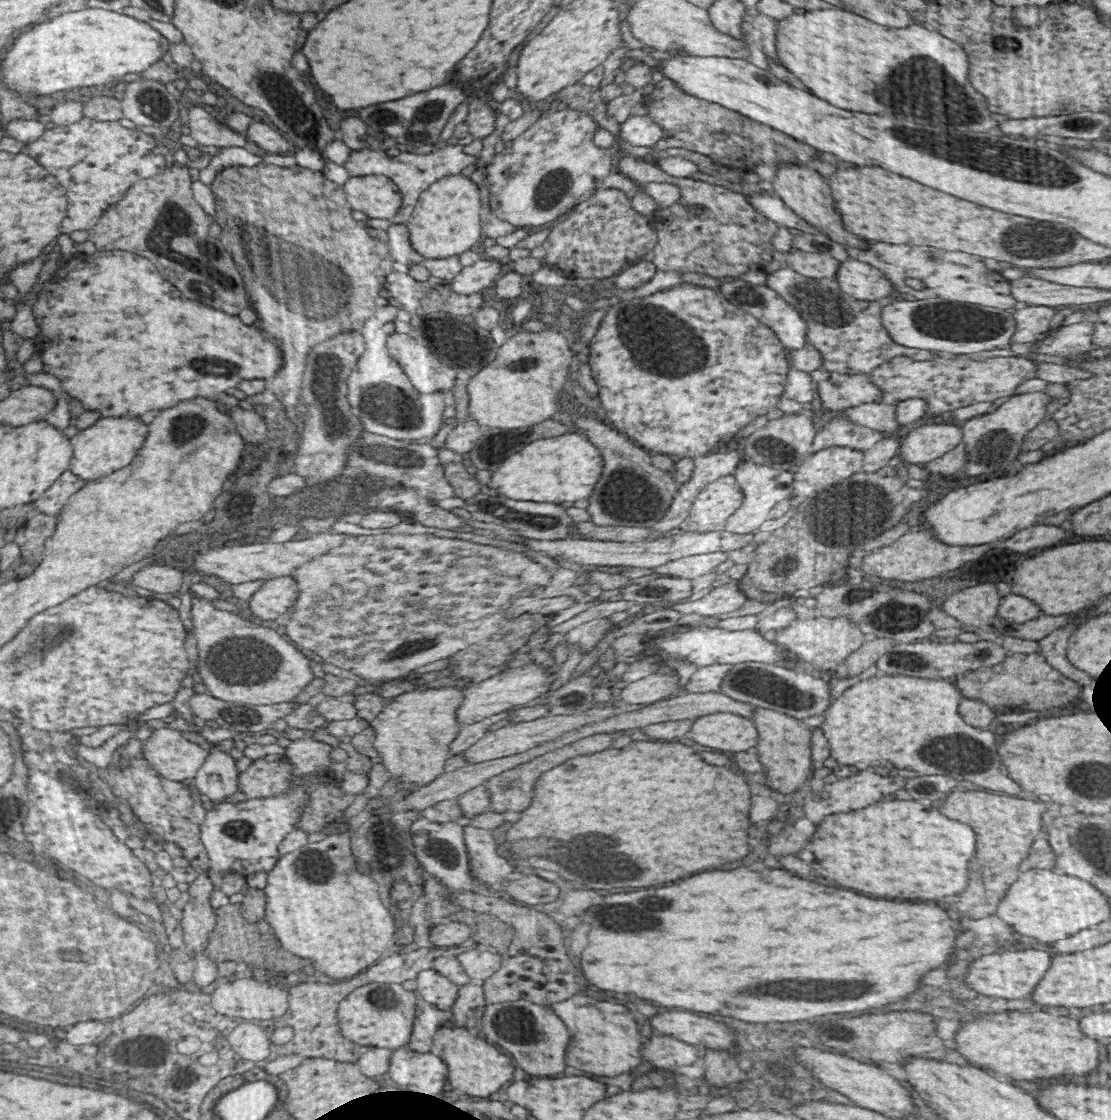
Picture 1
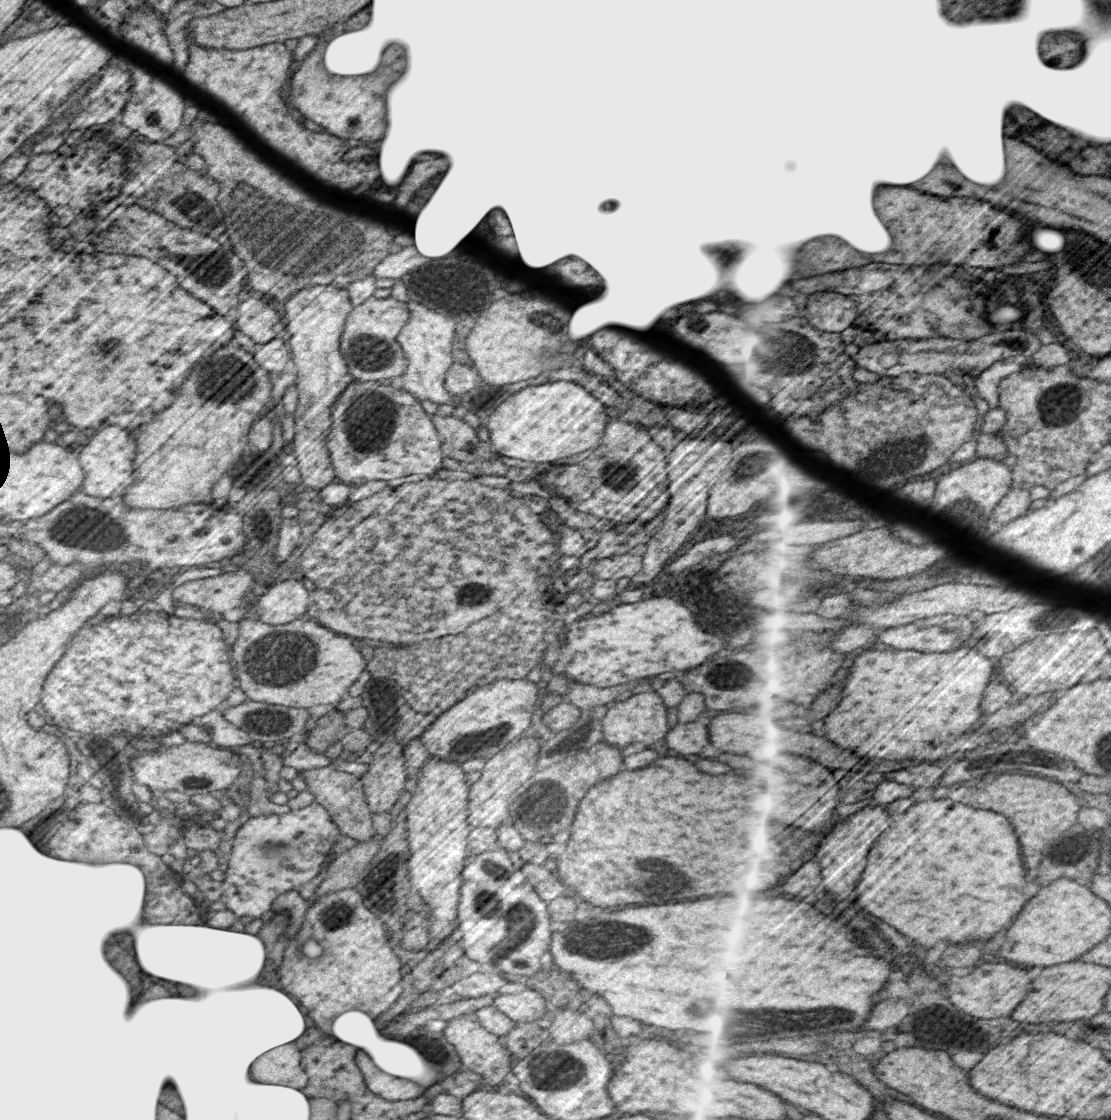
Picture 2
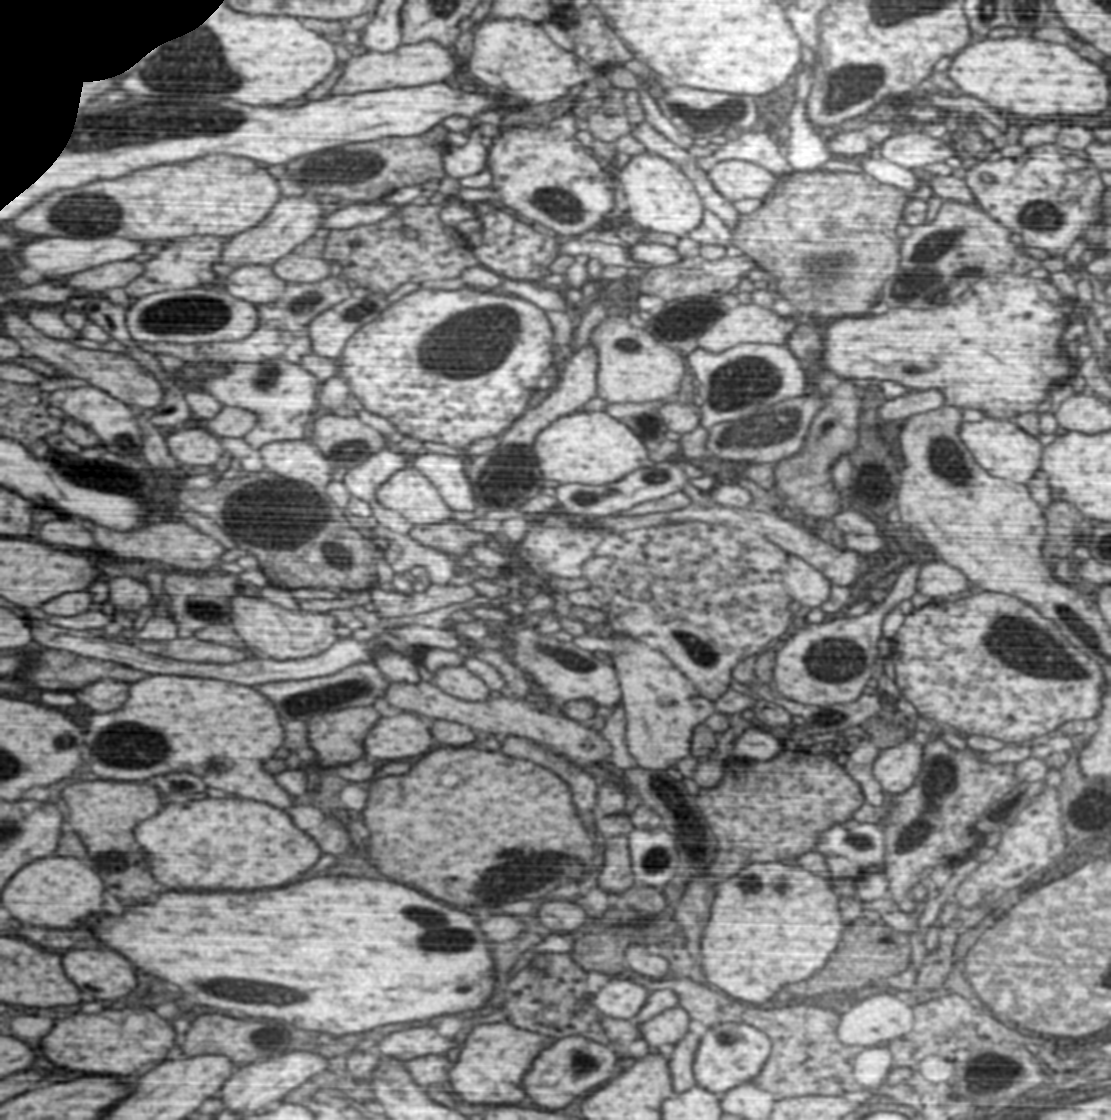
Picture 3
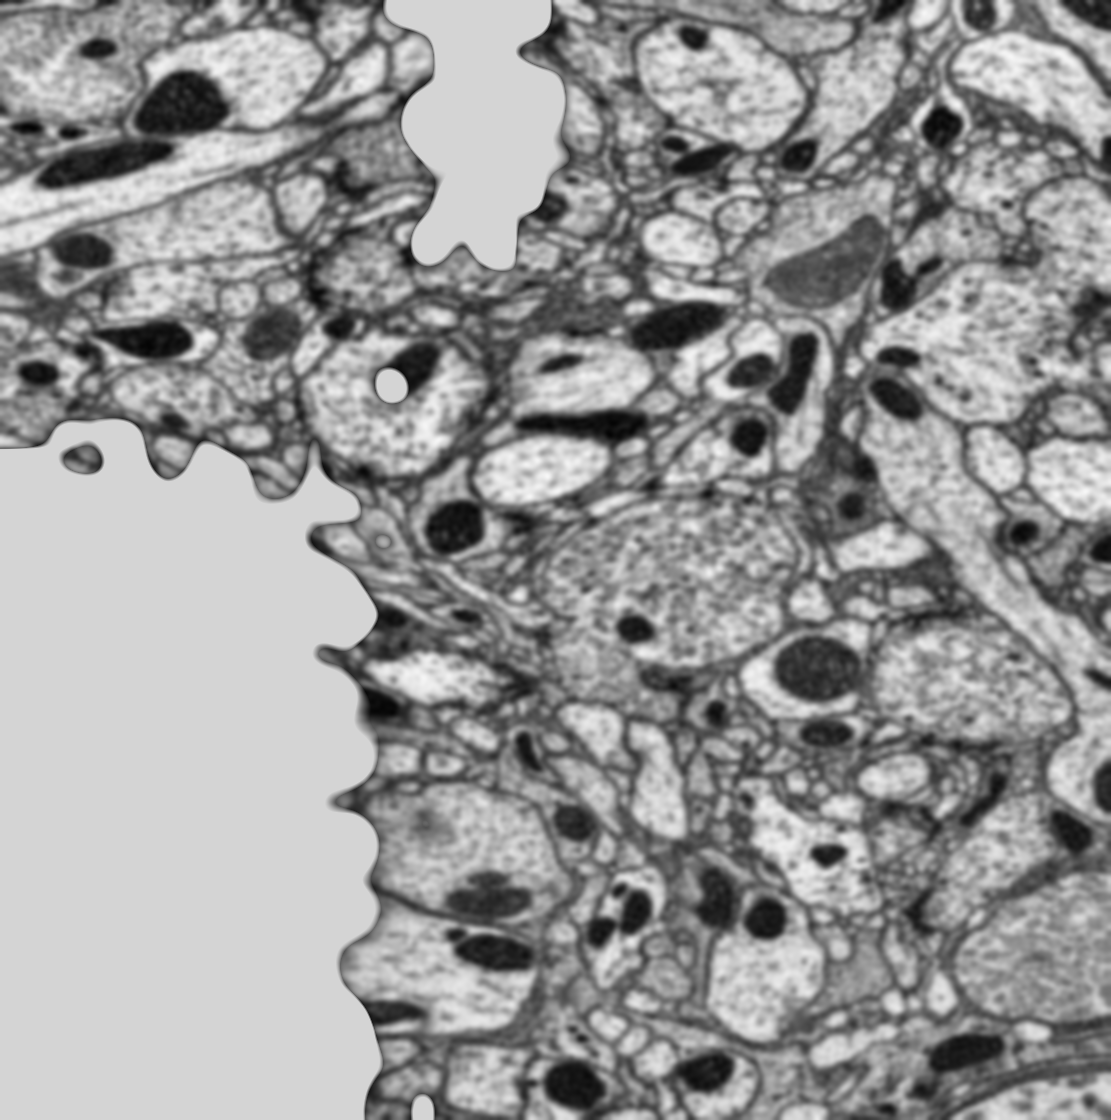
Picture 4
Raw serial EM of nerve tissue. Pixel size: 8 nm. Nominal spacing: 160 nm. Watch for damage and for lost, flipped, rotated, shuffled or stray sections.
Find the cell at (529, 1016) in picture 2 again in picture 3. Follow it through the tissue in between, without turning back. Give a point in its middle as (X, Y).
(619, 999)

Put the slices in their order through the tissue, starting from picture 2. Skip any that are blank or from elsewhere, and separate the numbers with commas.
2, 4, 1, 3

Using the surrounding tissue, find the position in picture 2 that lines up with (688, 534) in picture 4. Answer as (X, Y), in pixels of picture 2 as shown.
(414, 523)

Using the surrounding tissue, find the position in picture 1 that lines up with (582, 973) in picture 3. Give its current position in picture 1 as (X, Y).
(508, 936)

